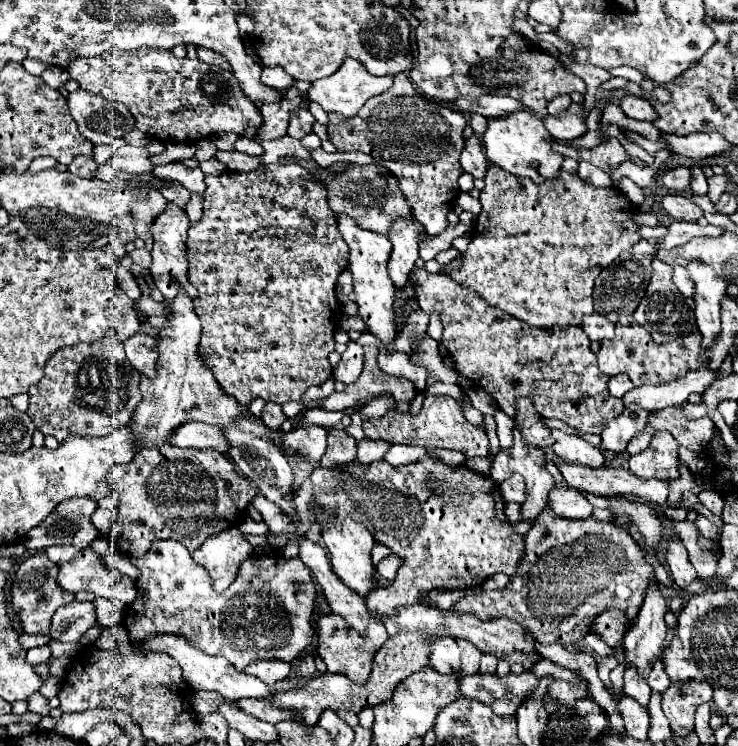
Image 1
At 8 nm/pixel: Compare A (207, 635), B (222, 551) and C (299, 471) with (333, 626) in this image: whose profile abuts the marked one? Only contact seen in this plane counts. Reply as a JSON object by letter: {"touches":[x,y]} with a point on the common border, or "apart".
{"A":{"touches":[314,627]},"B":"apart","C":"apart"}

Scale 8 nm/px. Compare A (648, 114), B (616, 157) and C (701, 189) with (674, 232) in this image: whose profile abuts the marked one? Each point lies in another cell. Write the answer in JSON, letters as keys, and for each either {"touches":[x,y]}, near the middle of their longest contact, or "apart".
{"A":"apart","B":"apart","C":"apart"}

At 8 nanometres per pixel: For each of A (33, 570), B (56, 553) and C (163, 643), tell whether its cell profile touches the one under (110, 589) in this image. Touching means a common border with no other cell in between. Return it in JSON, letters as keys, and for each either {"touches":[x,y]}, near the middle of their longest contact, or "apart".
{"A":{"touches":[60,585]},"B":{"touches":[70,560]},"C":"apart"}

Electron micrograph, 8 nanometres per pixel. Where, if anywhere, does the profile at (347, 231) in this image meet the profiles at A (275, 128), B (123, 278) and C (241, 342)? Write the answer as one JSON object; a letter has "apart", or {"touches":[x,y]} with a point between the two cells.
{"A":"apart","B":"apart","C":{"touches":[344,240]}}

